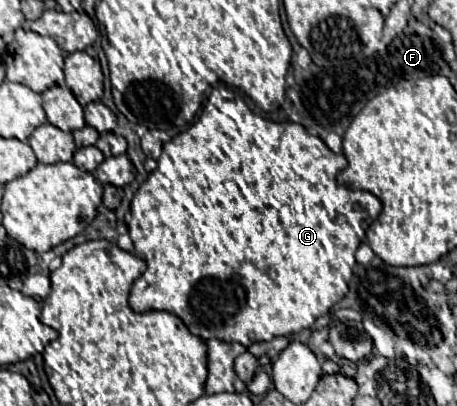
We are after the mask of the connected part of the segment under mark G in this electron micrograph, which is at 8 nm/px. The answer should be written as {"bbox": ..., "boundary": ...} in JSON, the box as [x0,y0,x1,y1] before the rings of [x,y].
{"bbox":[128,88,382,348],"boundary":[[[213,88],[200,118],[186,132],[178,134],[176,138],[164,144],[162,156],[158,160],[158,168],[148,176],[148,180],[134,194],[130,204],[132,218],[128,222],[128,230],[130,230],[128,234],[134,242],[134,254],[142,258],[148,266],[146,272],[132,284],[130,290],[130,306],[134,312],[164,310],[176,314],[188,326],[188,330],[202,340],[218,338],[222,342],[238,342],[248,348],[254,342],[270,342],[276,336],[288,336],[310,328],[316,318],[326,316],[330,308],[348,294],[346,281],[349,281],[353,275],[356,248],[365,240],[365,227],[378,218],[382,203],[370,192],[339,186],[336,182],[336,174],[346,168],[346,158],[342,154],[334,154],[318,136],[308,134],[302,124],[294,124],[294,122],[276,124],[256,116],[248,106],[244,110],[244,106],[246,103],[241,97],[225,100],[218,89]]]}

